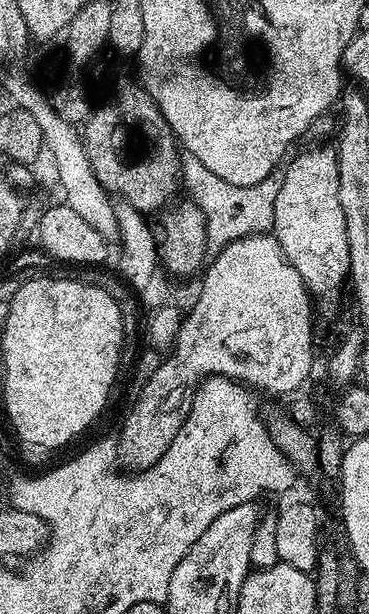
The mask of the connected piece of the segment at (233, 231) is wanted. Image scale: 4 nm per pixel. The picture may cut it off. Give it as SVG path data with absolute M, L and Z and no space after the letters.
M191 157L182 163L182 183L190 194L191 202L197 203L208 222L208 241L213 248L219 249L238 241L247 235L263 235L271 232L274 221L274 200L278 198L278 189L282 189L283 174L273 173L266 176L258 185L243 187L230 185L222 177L214 177L202 161Z

